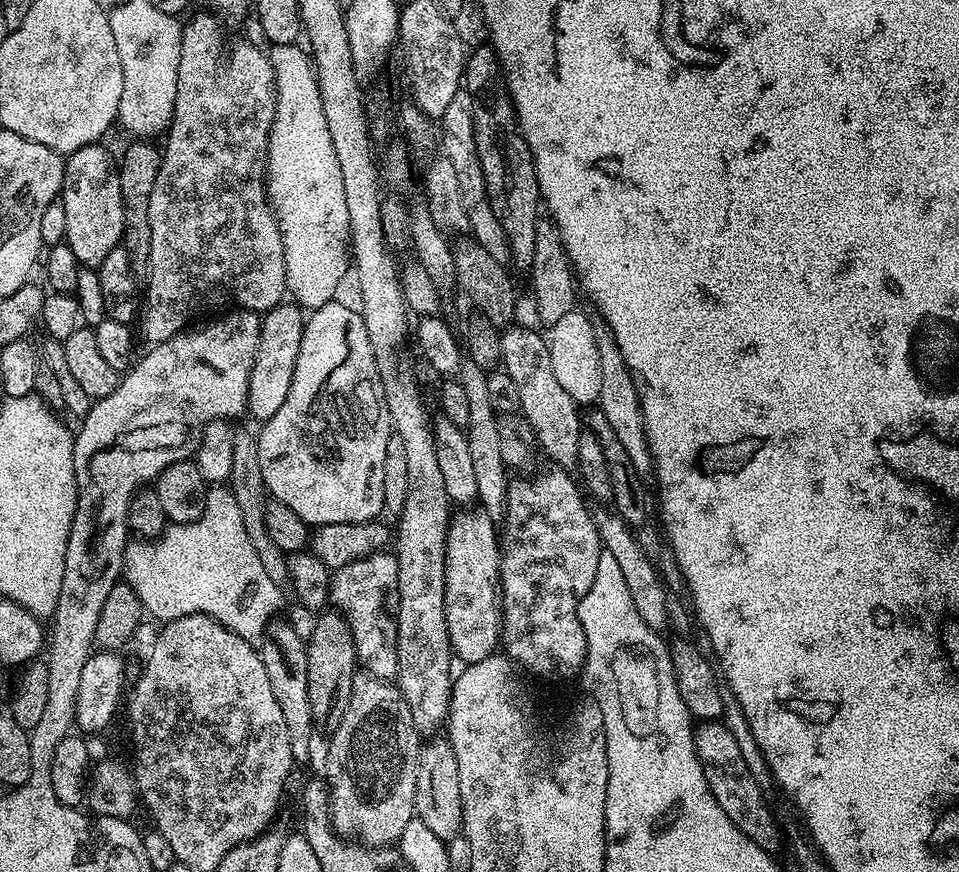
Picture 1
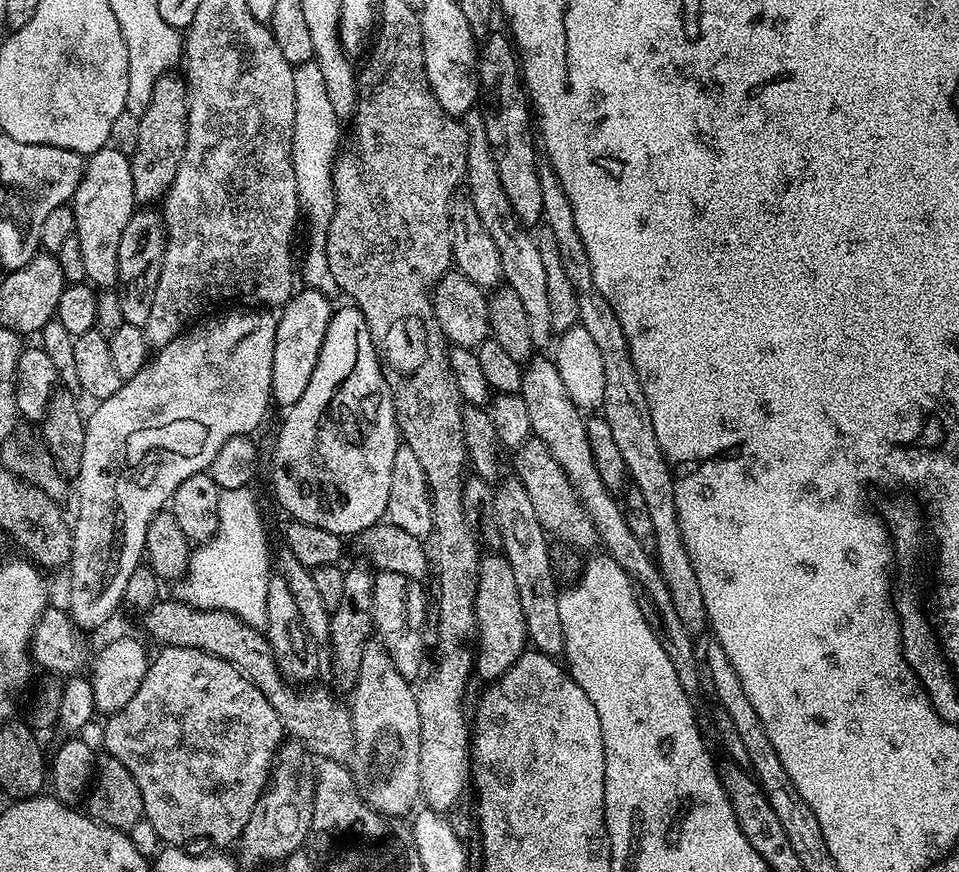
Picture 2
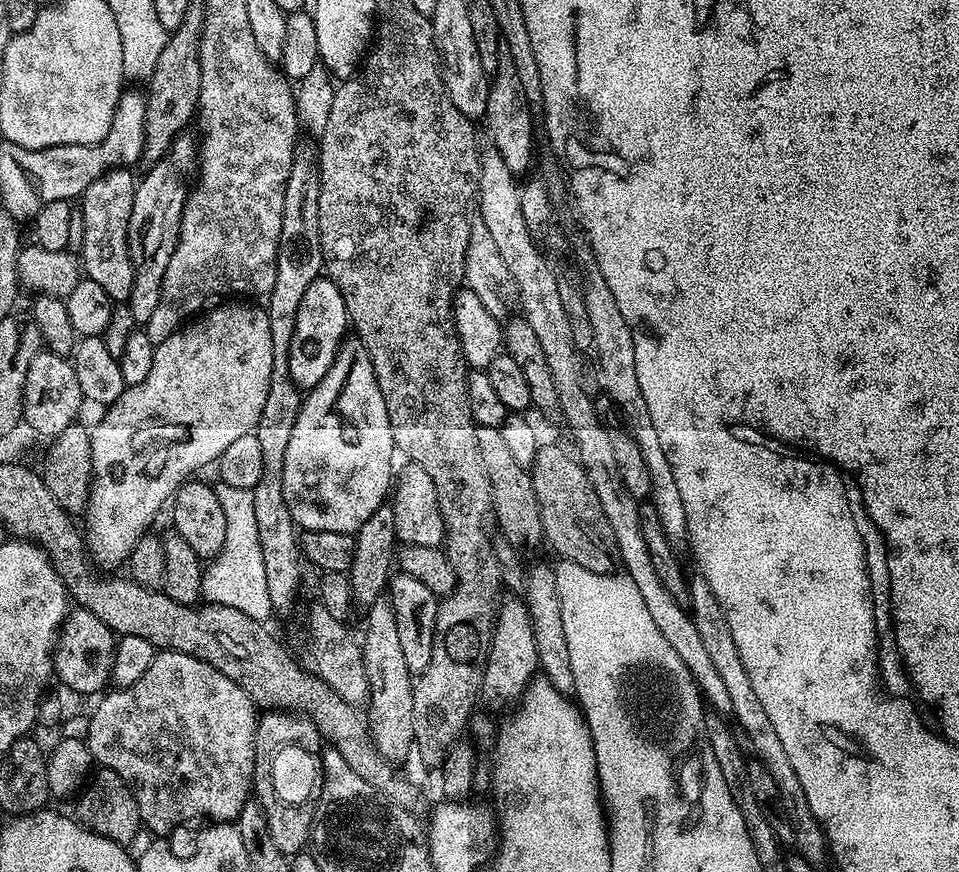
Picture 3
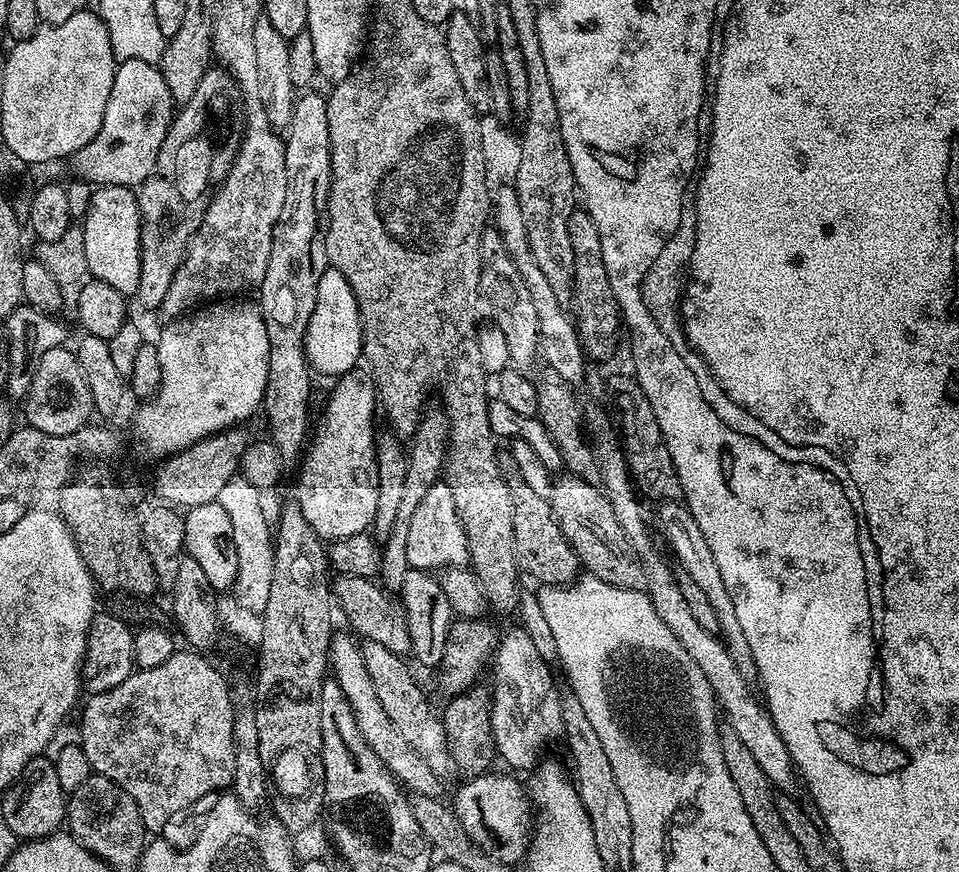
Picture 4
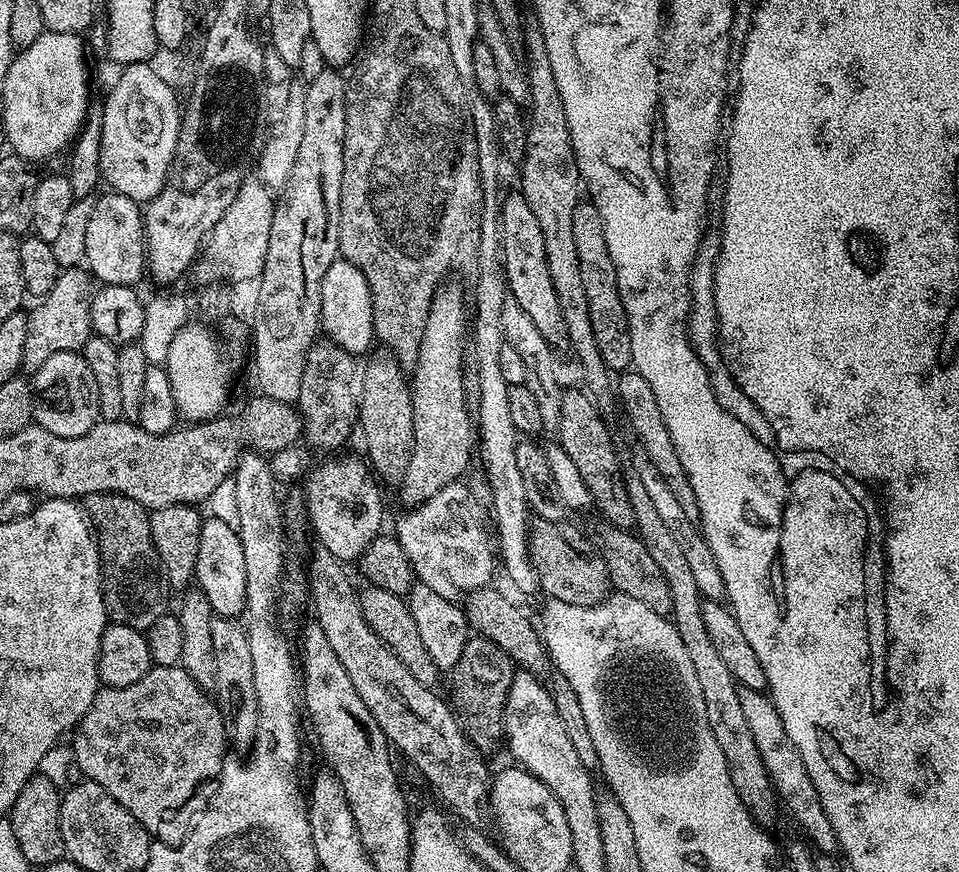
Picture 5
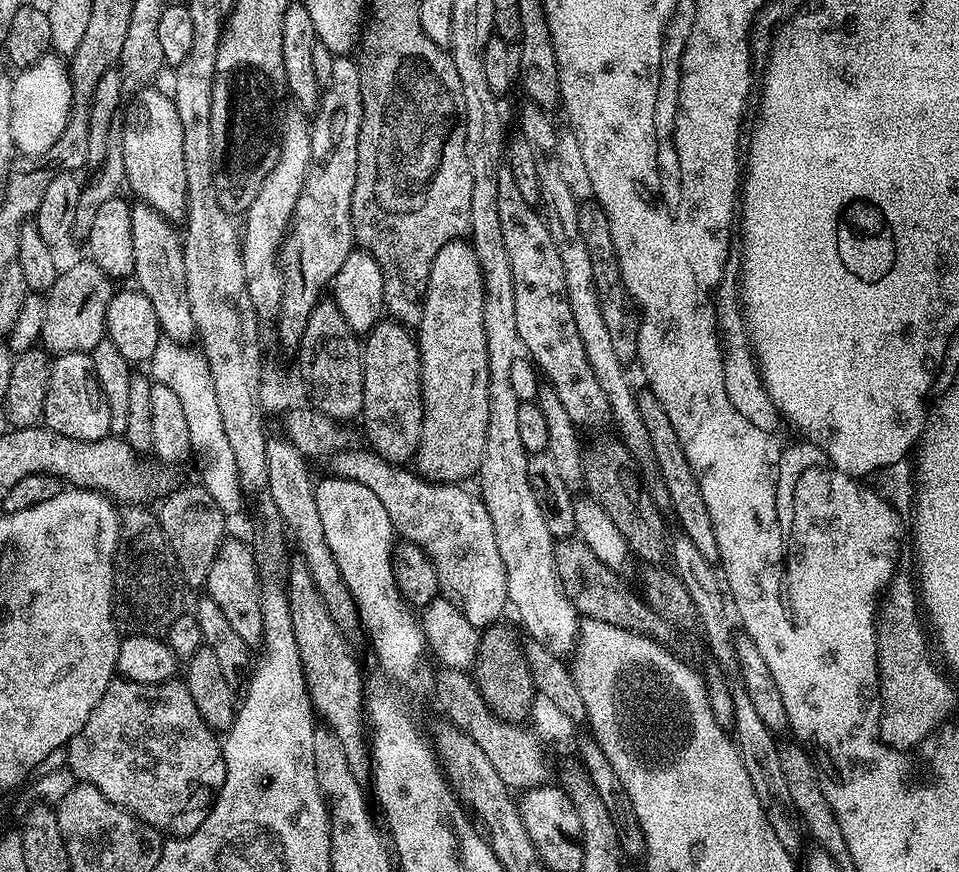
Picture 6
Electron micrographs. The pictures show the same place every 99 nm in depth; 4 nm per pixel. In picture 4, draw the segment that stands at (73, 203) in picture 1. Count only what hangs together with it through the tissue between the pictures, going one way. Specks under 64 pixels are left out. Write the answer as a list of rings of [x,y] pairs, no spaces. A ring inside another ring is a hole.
[[[106,184],[93,191],[90,206],[82,221],[86,266],[91,279],[106,282],[106,286],[114,286],[114,290],[126,298],[135,297],[138,274],[142,274],[140,226],[140,202],[133,189]]]

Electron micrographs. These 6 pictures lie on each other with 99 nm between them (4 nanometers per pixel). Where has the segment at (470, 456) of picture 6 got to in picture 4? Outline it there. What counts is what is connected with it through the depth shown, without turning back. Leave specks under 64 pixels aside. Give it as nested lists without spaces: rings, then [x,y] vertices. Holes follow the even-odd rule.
[[[440,410],[425,411],[420,417],[420,423],[416,425],[416,434],[411,437],[410,447],[407,449],[408,469],[406,470],[402,503],[398,509],[398,522],[394,522],[394,530],[390,530],[387,540],[382,544],[378,580],[388,594],[398,594],[402,590],[402,582],[409,569],[406,558],[406,534],[410,530],[410,518],[414,518],[414,510],[418,510],[418,502],[422,502],[422,498],[426,496],[426,490],[430,490],[430,486],[434,486],[441,479],[447,450],[447,416]]]

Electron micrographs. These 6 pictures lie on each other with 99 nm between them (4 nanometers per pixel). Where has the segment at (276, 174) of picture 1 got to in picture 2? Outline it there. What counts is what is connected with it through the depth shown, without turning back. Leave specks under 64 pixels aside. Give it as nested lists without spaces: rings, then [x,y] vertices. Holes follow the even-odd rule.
[[[315,59],[295,65],[294,94],[296,117],[292,135],[292,165],[302,216],[304,220],[308,219],[308,253],[304,256],[303,283],[307,287],[317,288],[322,293],[332,294],[337,291],[337,287],[334,274],[330,274],[330,266],[326,262],[326,234],[336,205],[332,166],[341,147],[339,144],[342,120],[334,114],[334,106],[330,106],[326,82],[322,82],[322,70],[318,70]]]

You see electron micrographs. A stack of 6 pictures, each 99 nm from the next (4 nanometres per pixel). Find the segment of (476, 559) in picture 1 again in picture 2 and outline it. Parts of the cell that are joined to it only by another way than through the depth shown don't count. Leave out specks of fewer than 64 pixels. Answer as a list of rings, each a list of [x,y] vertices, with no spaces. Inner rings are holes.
[[[488,554],[480,561],[476,587],[476,630],[478,635],[474,645],[474,672],[484,682],[497,680],[506,674],[506,670],[518,662],[529,643],[522,602],[518,602],[514,570],[510,570],[508,559],[503,554]]]

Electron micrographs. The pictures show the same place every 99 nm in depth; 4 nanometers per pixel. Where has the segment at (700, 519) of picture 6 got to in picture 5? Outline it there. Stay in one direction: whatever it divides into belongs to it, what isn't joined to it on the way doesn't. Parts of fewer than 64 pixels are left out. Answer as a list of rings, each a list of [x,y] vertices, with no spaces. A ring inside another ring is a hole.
[[[635,370],[621,371],[614,384],[614,392],[622,405],[622,412],[630,419],[636,420],[634,424],[636,436],[640,439],[645,454],[648,455],[647,463],[654,465],[666,482],[666,486],[670,486],[670,491],[674,493],[674,498],[678,498],[686,518],[699,521],[700,511],[696,505],[694,490],[690,486],[690,478],[686,470],[682,470],[682,462],[678,462],[678,450],[674,450],[674,442],[670,442],[670,430],[666,430],[666,422],[662,422],[662,410],[658,410],[658,402],[654,402],[654,394],[646,378],[642,378],[642,374],[638,374]]]

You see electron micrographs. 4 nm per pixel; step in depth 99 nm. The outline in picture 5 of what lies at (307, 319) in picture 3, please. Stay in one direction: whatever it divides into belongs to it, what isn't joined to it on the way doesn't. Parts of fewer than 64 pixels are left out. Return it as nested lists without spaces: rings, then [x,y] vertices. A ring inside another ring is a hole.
[[[337,258],[326,270],[326,278],[322,278],[322,306],[320,307],[320,329],[337,344],[344,352],[352,356],[360,356],[371,344],[374,344],[372,335],[372,295],[368,289],[368,283],[358,268],[349,263],[348,260]]]

